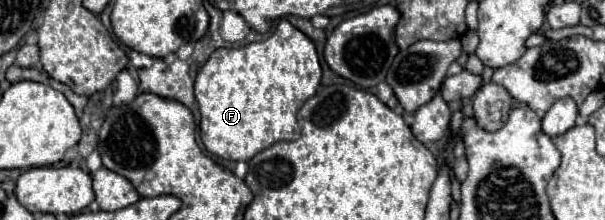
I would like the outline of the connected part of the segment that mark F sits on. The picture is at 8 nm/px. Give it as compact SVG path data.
M281 19L275 33L265 41L231 49L215 49L195 79L195 99L201 111L199 135L205 149L221 159L249 161L273 143L295 141L301 135L301 127L297 125L297 111L311 95L315 95L319 81L321 65L313 41L295 29L287 19Z

